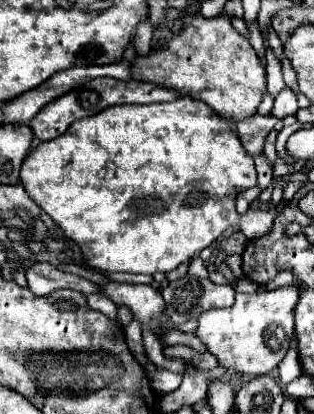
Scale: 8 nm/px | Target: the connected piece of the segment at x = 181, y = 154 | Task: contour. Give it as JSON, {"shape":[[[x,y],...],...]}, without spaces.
{"shape":[[[179,97],[171,103],[153,103],[153,105],[113,105],[93,117],[79,119],[69,127],[69,131],[53,141],[41,143],[23,159],[23,187],[27,195],[63,229],[63,233],[73,239],[85,257],[85,263],[99,271],[127,271],[127,273],[157,273],[173,271],[179,263],[195,257],[205,247],[209,247],[217,237],[227,235],[229,231],[239,229],[239,213],[235,209],[237,193],[257,185],[257,171],[253,159],[245,153],[233,125],[221,115],[217,115],[207,103],[201,103],[193,97]]]}

